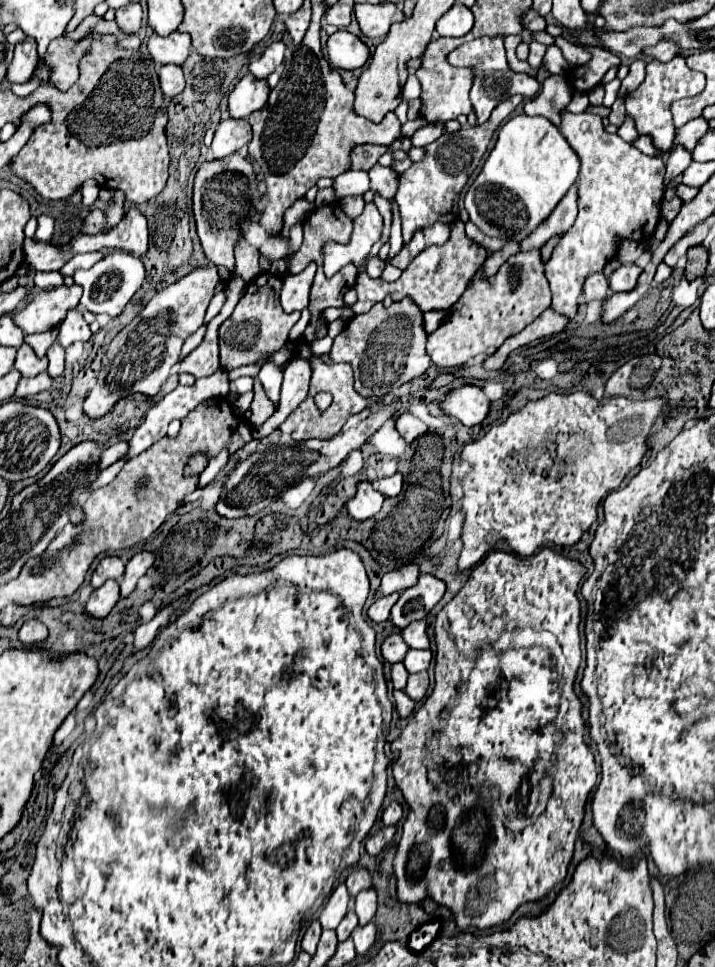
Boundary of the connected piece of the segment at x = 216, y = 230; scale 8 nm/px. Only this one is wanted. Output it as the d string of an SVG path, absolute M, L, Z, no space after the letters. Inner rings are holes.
M235 152L223 159L202 163L194 179L194 217L200 243L212 263L224 265L230 271L234 269L234 245L238 243L238 239L242 239L242 223L252 219L256 211L250 199L252 171L254 165L250 158ZM216 165L222 171L218 171ZM241 169L244 169L244 173L240 173Z

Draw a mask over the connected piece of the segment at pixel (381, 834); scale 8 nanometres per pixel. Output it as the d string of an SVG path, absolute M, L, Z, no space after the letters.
M382 827L378 833L374 833L374 835L368 839L368 843L366 843L368 855L378 855L378 853L382 853L382 849L392 841L394 833L396 833L396 827Z

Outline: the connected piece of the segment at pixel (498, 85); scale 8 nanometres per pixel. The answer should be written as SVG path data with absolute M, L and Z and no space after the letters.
M480 37L480 39L474 39L470 43L464 43L460 45L458 49L454 49L450 55L448 55L448 63L452 61L468 61L468 67L474 67L476 71L476 77L474 77L474 85L472 85L472 91L470 91L470 101L474 105L474 111L476 111L476 117L478 117L478 123L484 123L488 121L492 109L506 101L510 95L514 93L520 93L524 97L534 97L536 91L540 89L538 81L526 73L514 73L508 63L506 63L506 51L504 51L504 39L502 37Z

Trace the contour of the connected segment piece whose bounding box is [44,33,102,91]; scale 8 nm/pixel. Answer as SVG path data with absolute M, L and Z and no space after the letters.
M92 33L88 37L84 37L82 41L66 41L66 39L56 39L50 43L44 61L46 67L50 71L50 79L48 83L52 83L54 87L58 87L58 91L68 91L76 81L78 81L78 65L82 55L88 55L88 47L94 39L98 39L102 35Z

